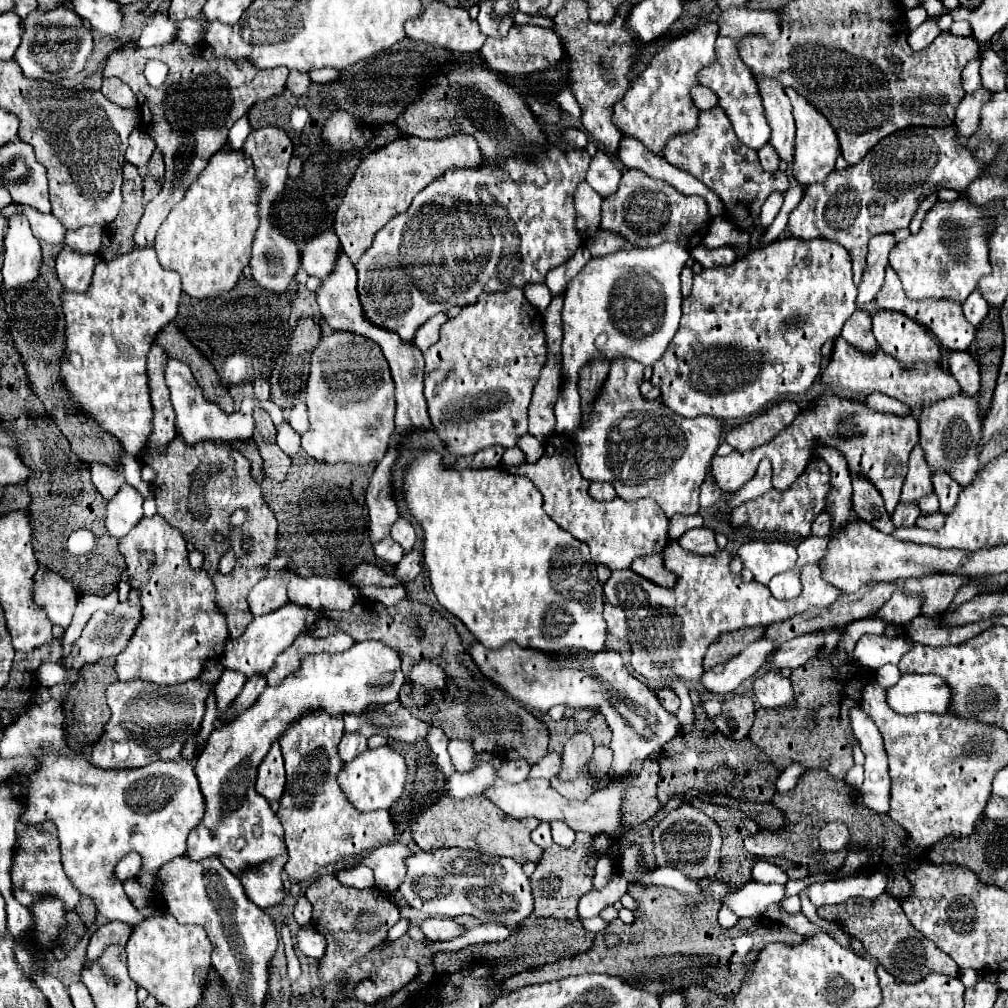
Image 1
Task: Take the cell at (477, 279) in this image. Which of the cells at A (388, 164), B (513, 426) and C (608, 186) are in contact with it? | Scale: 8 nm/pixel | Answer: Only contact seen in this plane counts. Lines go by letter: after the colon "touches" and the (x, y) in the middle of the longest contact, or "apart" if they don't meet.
A: touches (412, 201)
B: touches (492, 292)
C: touches (588, 168)

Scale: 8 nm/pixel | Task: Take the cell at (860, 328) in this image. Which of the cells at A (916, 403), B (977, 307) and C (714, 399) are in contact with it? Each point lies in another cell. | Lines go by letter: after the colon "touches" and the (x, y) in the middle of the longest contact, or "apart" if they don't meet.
A: touches (856, 348)
B: apart
C: touches (846, 320)

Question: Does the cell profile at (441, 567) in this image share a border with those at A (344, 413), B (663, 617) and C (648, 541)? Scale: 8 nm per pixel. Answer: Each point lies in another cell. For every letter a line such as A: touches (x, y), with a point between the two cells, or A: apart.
A: apart
B: touches (603, 593)
C: touches (548, 514)

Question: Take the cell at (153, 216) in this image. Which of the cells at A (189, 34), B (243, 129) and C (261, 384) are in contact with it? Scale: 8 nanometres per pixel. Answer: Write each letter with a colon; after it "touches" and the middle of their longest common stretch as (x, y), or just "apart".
A: touches (188, 44)
B: touches (232, 126)
C: apart

